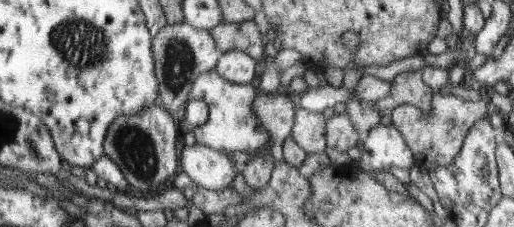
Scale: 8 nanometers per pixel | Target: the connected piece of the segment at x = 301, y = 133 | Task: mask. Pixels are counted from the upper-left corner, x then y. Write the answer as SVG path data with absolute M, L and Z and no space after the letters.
M301 107L295 109L291 136L306 152L321 153L326 146L326 120L322 112L313 112Z

